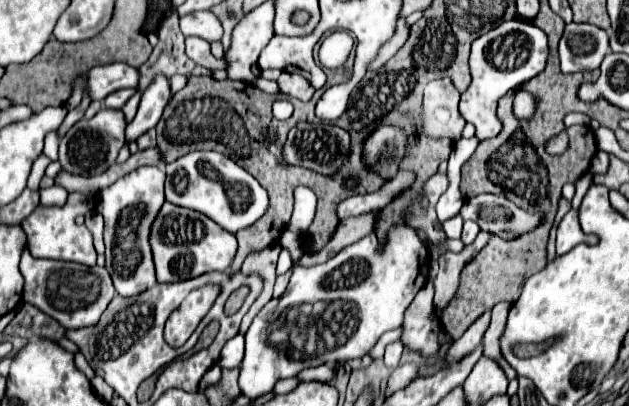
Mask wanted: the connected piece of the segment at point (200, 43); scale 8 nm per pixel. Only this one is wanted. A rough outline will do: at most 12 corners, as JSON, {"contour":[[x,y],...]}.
{"contour":[[194,36],[186,38],[186,54],[208,70],[225,69],[226,60],[210,54],[210,44]]}

